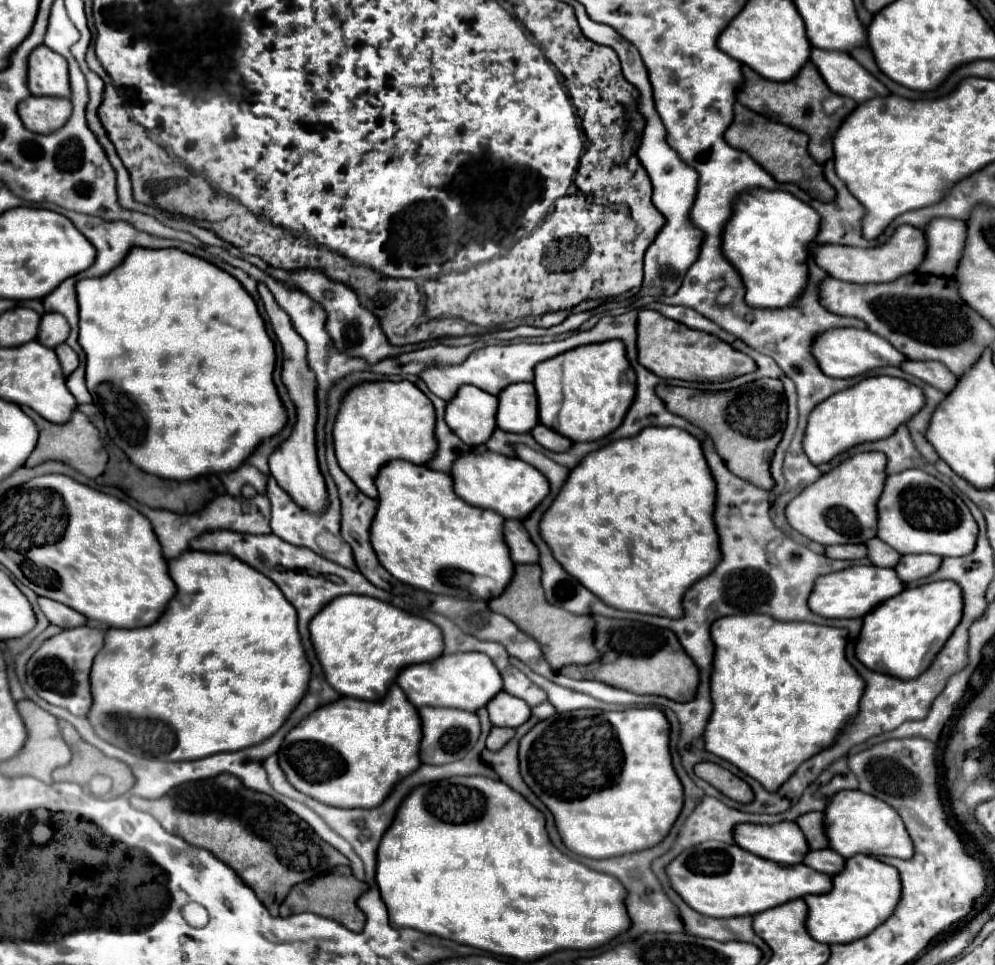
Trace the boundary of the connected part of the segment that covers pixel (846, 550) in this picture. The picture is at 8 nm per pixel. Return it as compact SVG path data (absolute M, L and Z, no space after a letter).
M836 544L836 546L826 546L824 554L836 560L858 560L858 558L866 558L866 546L864 544Z

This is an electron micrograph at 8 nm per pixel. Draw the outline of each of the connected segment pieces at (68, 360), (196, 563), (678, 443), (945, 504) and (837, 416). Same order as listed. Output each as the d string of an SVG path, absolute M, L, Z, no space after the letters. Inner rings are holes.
M58 344L58 346L54 348L54 352L56 352L58 360L60 360L62 372L68 376L68 374L78 366L78 356L76 356L76 352L74 352L68 344Z
M188 550L186 554L182 552L178 558L168 560L168 574L176 584L176 596L168 602L168 608L156 622L152 622L150 626L144 626L144 628L132 628L132 630L124 630L124 628L108 628L106 630L104 646L94 656L94 662L90 668L92 706L86 714L86 718L92 724L94 732L102 740L106 740L126 752L132 752L140 758L168 760L168 762L170 760L172 762L198 760L198 758L206 758L206 756L218 754L218 752L236 752L236 750L244 750L244 748L254 746L256 742L272 736L284 724L284 720L294 710L294 706L300 702L300 698L306 694L308 680L310 680L310 664L308 664L308 660L304 656L304 648L300 644L294 606L284 598L280 588L270 578L252 570L246 562L242 562L230 554ZM184 596L190 596L190 602L186 606L182 604Z
M648 426L632 438L614 440L586 454L570 470L558 496L544 512L540 534L560 566L608 606L680 618L684 590L720 560L712 530L712 474L708 474L700 442L680 428Z
M910 468L890 474L884 482L878 502L876 536L900 555L964 556L972 552L972 546L976 546L976 522L968 506L944 482L920 468Z
M870 376L858 384L840 390L820 402L808 416L802 448L812 464L832 460L836 454L860 444L888 438L916 410L924 406L924 394L918 386L892 376Z

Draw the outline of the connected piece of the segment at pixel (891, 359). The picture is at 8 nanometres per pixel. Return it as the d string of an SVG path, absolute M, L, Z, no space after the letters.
M834 328L820 332L812 342L812 356L818 362L818 368L830 378L852 378L868 372L870 368L900 366L900 362L906 360L894 346L890 346L888 340L870 330L858 328Z

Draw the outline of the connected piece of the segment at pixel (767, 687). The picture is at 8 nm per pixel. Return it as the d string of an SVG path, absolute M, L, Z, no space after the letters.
M768 614L722 616L712 622L714 660L710 676L712 714L704 728L704 746L774 792L804 758L834 744L842 726L858 712L864 680L844 656L848 630L810 622L780 622Z

